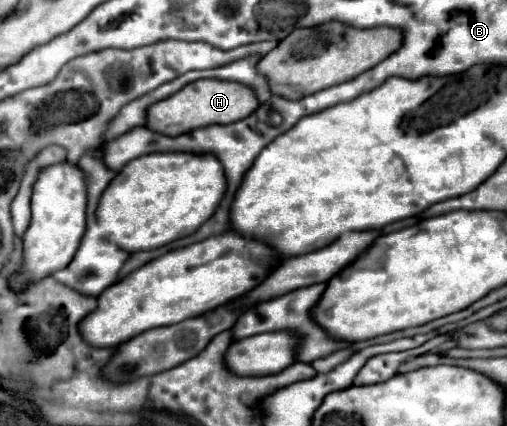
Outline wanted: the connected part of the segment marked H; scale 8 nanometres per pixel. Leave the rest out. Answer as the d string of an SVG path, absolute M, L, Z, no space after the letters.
M204 79L204 81L194 81L174 93L172 97L152 105L148 109L148 129L154 129L158 133L176 137L206 125L214 123L232 123L240 121L248 115L252 115L258 109L258 97L252 87L236 83L236 81L222 81L222 79Z

